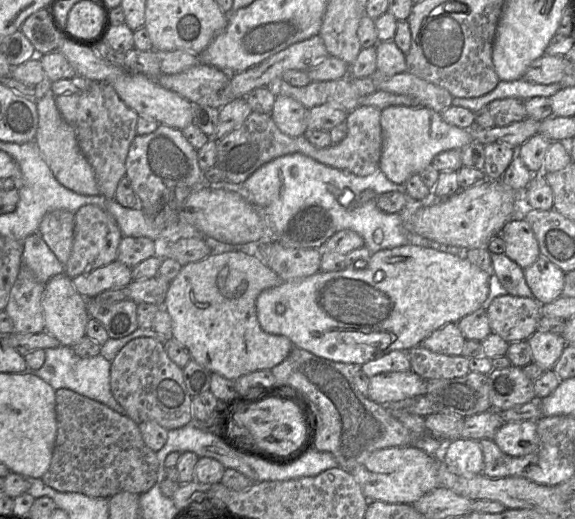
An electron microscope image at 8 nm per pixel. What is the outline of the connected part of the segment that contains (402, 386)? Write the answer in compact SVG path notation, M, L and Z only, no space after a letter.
M409 371L379 373L370 377L368 398L380 405L391 405L426 394L426 381Z

